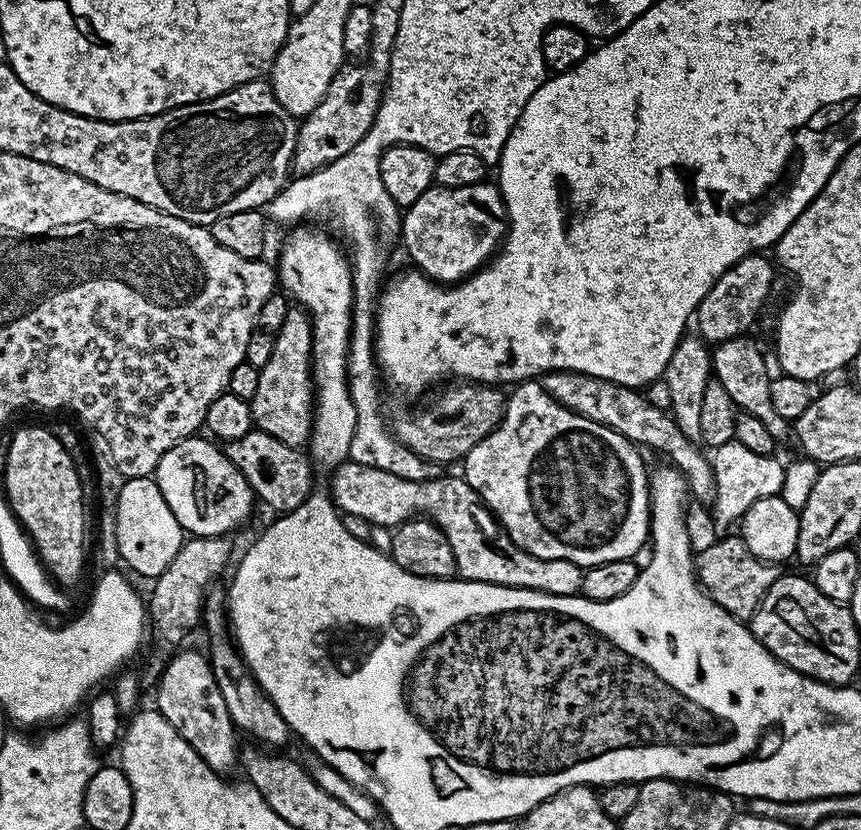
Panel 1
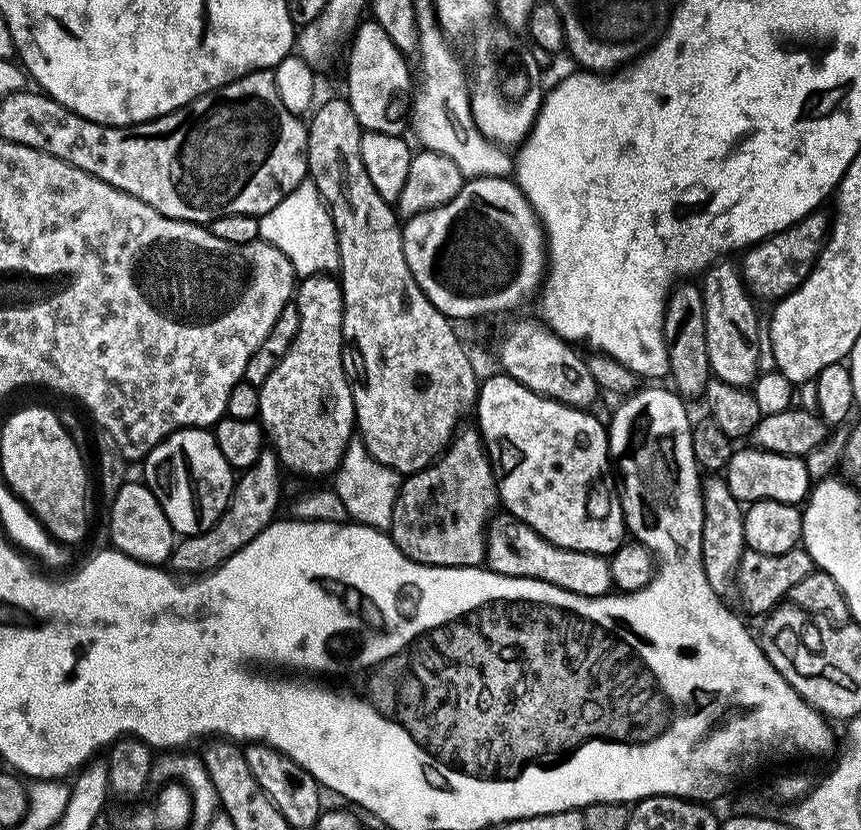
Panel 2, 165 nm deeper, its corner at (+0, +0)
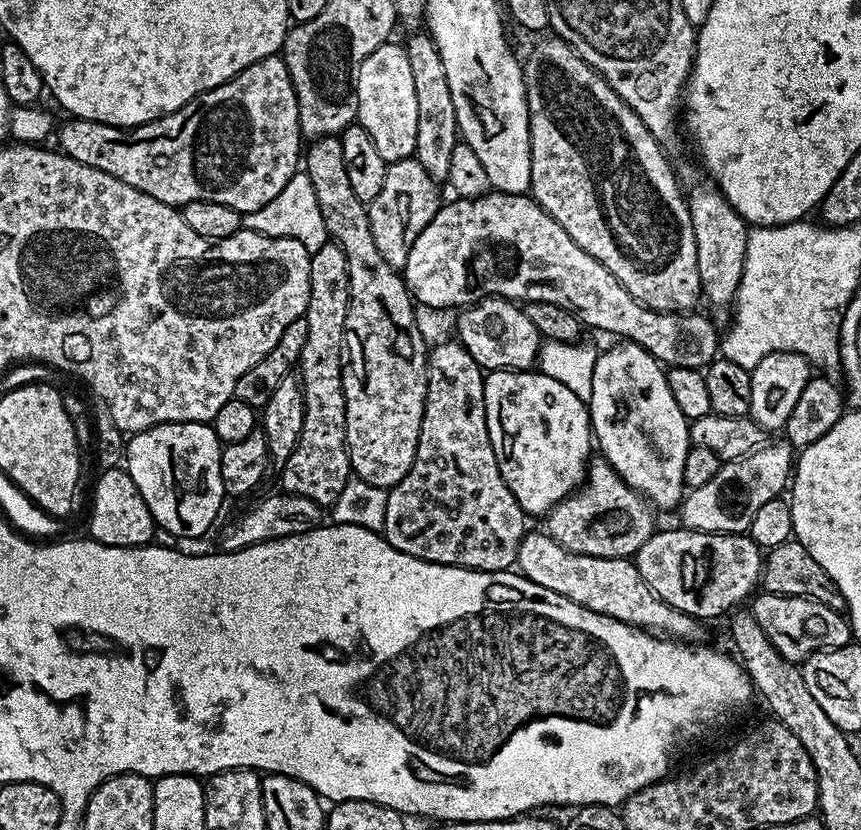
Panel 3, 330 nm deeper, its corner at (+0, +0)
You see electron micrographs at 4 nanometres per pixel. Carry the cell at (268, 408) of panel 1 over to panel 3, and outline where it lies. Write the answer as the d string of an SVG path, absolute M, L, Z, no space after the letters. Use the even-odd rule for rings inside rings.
M335 242L321 246L311 253L310 298L304 311L310 331L306 334L306 346L298 365L298 379L304 386L306 422L302 422L302 438L294 454L279 469L279 486L285 493L301 495L321 506L335 504L342 486L350 479L348 443L346 442L346 402L344 401L344 327L350 298L350 274L347 256Z

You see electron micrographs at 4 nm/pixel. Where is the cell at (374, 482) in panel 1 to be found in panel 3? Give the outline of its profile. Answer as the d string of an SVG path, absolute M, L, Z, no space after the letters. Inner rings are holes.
M540 530L524 535L518 546L515 567L530 582L546 586L546 590L554 590L554 594L562 594L562 598L578 602L578 606L586 606L603 616L618 618L618 622L626 622L634 628L643 628L645 632L677 642L699 641L696 639L700 636L701 621L662 602L662 598L658 598L658 594L654 594L654 590L642 582L642 574L638 574L631 559L574 554L554 542L547 531Z

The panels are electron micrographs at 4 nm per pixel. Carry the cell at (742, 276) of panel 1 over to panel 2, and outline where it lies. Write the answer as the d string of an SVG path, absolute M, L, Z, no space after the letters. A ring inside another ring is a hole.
M814 210L808 216L797 219L786 230L775 232L743 253L744 261L739 261L740 274L753 297L775 302L788 296L812 273L812 267L824 248L826 233L830 227L829 213Z

